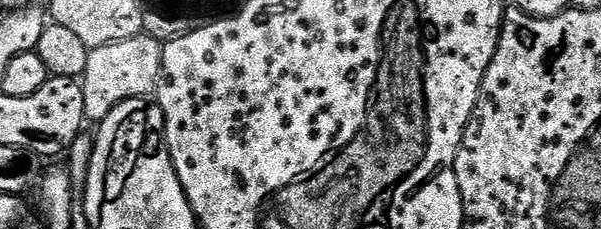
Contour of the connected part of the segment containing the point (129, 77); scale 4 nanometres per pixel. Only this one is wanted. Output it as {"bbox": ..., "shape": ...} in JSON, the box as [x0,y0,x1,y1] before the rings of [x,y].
{"bbox":[80,33,162,124],"shape":[[[145,33],[118,41],[112,45],[95,46],[88,56],[88,65],[80,81],[84,92],[87,121],[100,124],[108,112],[126,99],[149,97],[158,85],[162,67],[161,41]]]}

